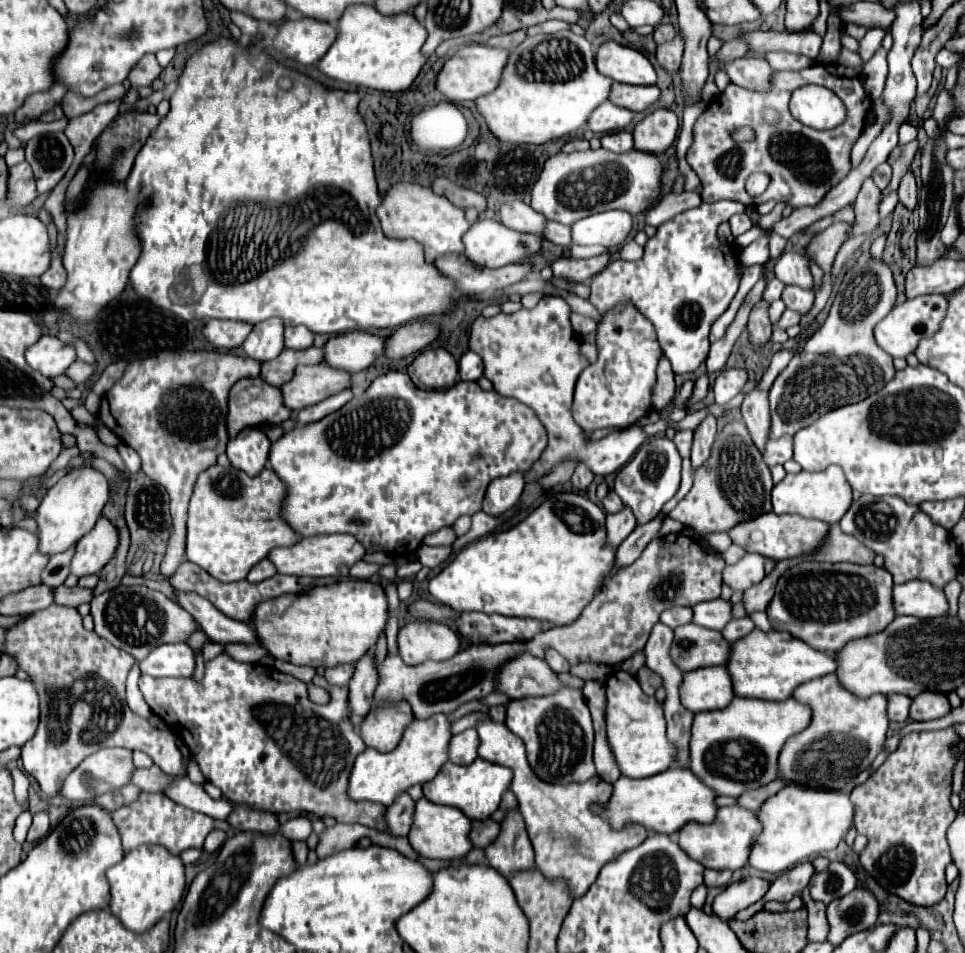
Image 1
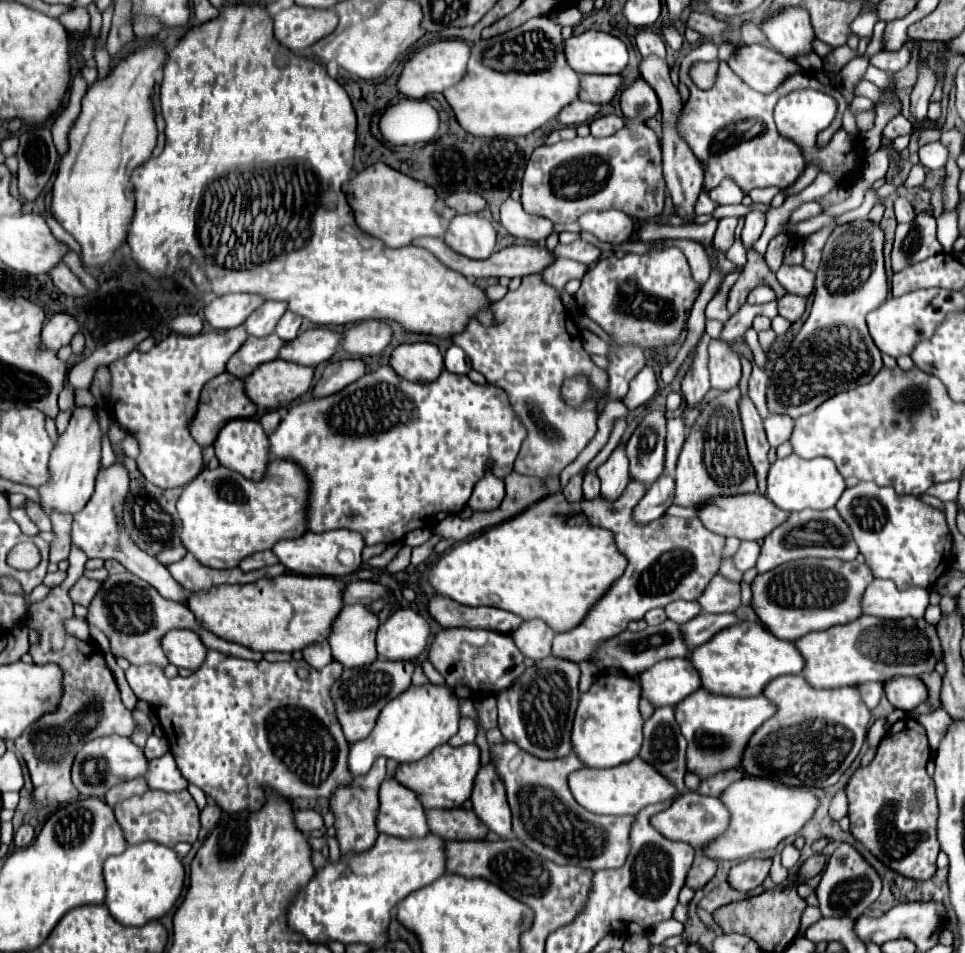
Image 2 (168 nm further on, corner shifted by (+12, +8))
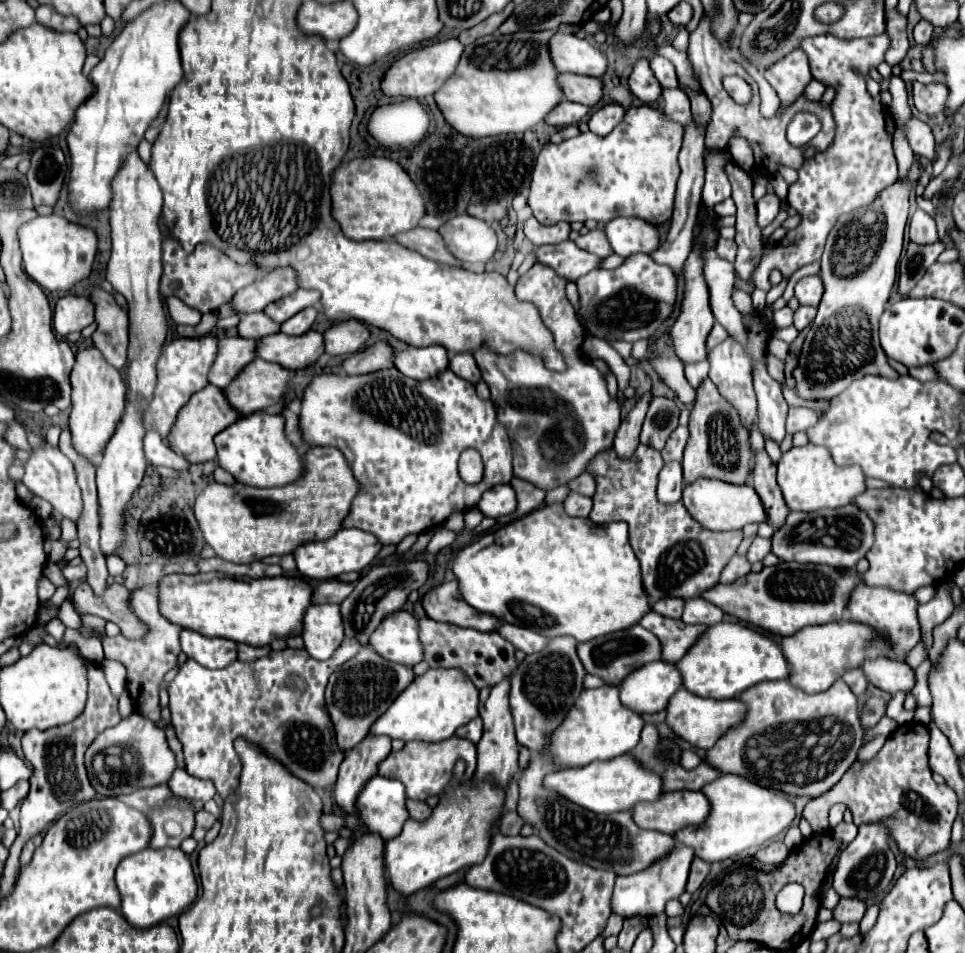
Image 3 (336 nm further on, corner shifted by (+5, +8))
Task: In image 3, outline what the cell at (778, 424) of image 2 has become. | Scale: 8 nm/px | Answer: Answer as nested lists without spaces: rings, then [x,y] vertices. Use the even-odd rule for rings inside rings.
[[[790,407],[788,421],[786,421],[786,433],[794,435],[796,431],[806,431],[816,421],[818,421],[818,413],[814,409],[808,409],[808,407]]]

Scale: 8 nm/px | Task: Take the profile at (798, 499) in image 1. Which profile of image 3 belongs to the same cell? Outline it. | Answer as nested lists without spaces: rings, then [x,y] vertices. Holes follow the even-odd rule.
[[[804,445],[792,447],[778,461],[778,485],[790,511],[816,511],[824,507],[844,507],[860,491],[866,489],[864,473],[860,467],[838,467],[826,447]]]

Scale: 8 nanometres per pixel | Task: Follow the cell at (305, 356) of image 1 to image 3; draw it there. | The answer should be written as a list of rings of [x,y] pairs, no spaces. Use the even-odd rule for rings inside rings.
[[[242,337],[222,339],[218,357],[208,375],[210,383],[222,389],[228,387],[240,375],[240,371],[258,357],[256,355],[258,343],[260,339],[242,339]]]

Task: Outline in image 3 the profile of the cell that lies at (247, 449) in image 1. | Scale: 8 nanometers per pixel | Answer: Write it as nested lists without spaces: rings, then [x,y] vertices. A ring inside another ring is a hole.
[[[250,413],[220,431],[214,439],[218,447],[218,465],[234,475],[236,481],[252,487],[288,485],[302,473],[302,457],[284,435],[284,419],[278,413]]]

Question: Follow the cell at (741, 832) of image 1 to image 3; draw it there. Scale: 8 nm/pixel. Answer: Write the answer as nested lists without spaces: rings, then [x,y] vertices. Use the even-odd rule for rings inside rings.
[[[670,791],[662,793],[656,803],[640,803],[634,807],[634,821],[644,829],[676,835],[684,827],[698,827],[708,819],[710,801],[702,791]]]

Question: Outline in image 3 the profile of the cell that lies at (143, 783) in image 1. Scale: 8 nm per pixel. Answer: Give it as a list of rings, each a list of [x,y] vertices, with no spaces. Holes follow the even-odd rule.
[[[176,767],[172,777],[168,779],[168,787],[172,793],[184,799],[198,799],[198,801],[208,801],[216,795],[216,787],[210,781],[202,781],[186,773],[184,769]]]

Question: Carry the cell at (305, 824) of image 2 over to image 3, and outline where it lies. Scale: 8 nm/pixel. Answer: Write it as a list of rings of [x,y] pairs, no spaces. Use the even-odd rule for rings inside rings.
[[[324,813],[320,817],[320,825],[324,831],[338,831],[342,827],[342,817],[340,815],[332,815],[332,813]]]

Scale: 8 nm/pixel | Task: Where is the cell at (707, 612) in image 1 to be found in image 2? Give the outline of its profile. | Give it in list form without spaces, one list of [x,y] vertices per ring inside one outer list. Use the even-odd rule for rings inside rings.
[[[717,573],[707,589],[705,595],[699,599],[705,613],[725,613],[735,611],[741,605],[741,587],[735,581],[729,581],[721,573]]]

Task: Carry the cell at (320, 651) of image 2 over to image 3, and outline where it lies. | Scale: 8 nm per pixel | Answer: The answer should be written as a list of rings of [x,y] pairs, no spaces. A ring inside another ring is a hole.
[[[312,605],[306,611],[302,639],[314,659],[330,659],[344,639],[342,631],[338,605]]]

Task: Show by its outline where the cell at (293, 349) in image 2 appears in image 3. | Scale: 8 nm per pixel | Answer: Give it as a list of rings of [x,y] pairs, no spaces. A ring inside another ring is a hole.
[[[306,331],[300,337],[288,337],[284,333],[274,333],[260,339],[258,357],[264,361],[278,363],[292,371],[304,369],[324,355],[324,335],[318,331]]]

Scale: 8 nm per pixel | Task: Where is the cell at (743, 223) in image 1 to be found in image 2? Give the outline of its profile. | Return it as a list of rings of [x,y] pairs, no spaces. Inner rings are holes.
[[[725,217],[719,221],[719,227],[713,237],[713,247],[717,251],[727,251],[733,241],[735,241],[735,227],[737,227],[737,217]]]

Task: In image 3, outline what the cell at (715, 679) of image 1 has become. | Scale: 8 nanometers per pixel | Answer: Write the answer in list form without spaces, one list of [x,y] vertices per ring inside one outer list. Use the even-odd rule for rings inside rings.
[[[654,661],[638,667],[620,685],[620,699],[638,713],[658,713],[668,707],[668,699],[682,687],[682,673],[676,663]]]

